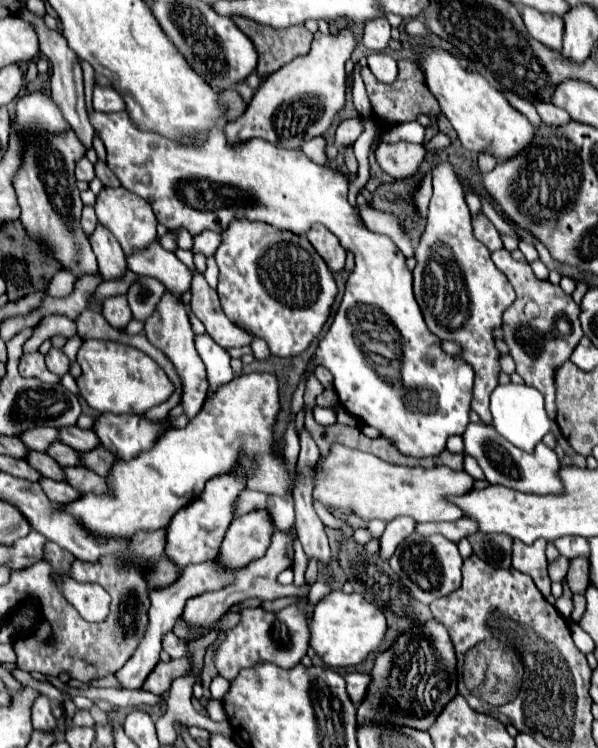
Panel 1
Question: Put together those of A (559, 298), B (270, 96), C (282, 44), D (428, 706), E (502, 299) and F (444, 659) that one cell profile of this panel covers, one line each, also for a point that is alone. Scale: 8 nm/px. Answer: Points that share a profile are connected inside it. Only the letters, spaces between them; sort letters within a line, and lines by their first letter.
A
B
C
D F
E

